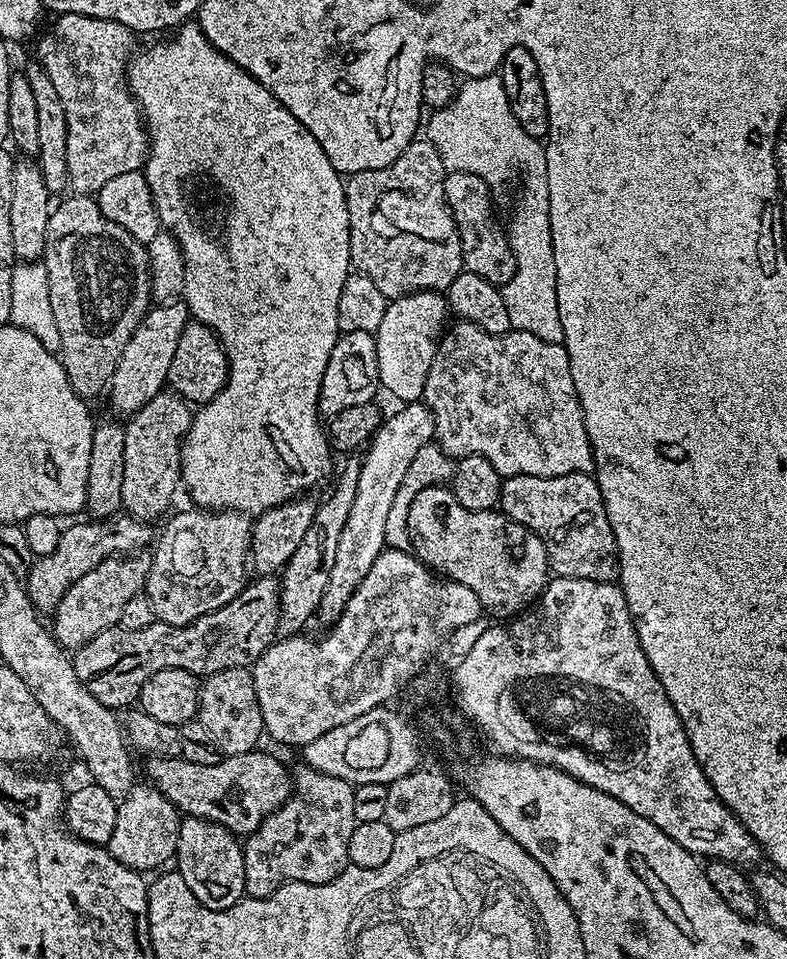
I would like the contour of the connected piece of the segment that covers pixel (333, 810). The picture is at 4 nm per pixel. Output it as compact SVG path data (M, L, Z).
M300 766L294 772L294 791L291 798L278 810L274 810L243 841L244 865L246 866L245 893L249 897L269 896L274 894L284 884L291 884L293 880L307 884L321 884L330 882L342 870L349 867L348 847L350 838L356 829L354 818L354 787L342 778L334 778L314 768Z

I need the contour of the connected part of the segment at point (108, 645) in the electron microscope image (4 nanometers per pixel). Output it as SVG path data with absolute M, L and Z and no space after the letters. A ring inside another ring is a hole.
M275 575L255 577L256 581L249 583L241 590L240 595L235 596L226 606L222 606L218 610L214 610L210 614L206 614L202 618L198 618L193 624L161 624L159 622L152 624L146 630L126 630L122 627L107 628L102 630L102 634L94 634L94 638L90 638L82 647L75 649L72 656L72 665L74 666L74 674L78 674L78 678L86 686L86 690L90 690L90 694L94 694L94 698L98 698L98 702L102 702L102 706L113 710L127 709L128 703L135 701L139 697L142 690L142 682L146 682L146 678L150 678L150 674L158 674L158 670L163 668L181 668L182 670L190 670L197 678L205 676L213 676L218 670L226 670L227 668L248 668L256 663L257 658L264 653L267 648L277 639L280 630L280 581Z

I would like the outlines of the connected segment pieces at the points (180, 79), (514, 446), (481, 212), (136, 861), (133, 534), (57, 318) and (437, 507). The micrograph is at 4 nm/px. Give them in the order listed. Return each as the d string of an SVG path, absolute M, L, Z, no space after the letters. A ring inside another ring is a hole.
M185 22L175 29L161 44L152 44L145 52L137 51L135 55L127 61L126 64L126 83L128 91L132 93L132 97L140 106L140 115L144 117L146 131L148 133L148 159L145 160L142 173L146 178L146 182L150 186L150 194L154 206L158 210L158 218L163 231L172 233L174 239L180 244L180 249L184 255L184 294L182 297L183 303L188 305L188 310L191 319L202 322L207 328L211 328L216 336L220 339L220 345L224 348L225 354L228 355L228 380L224 383L224 389L217 394L215 398L208 404L199 405L198 411L193 415L192 425L190 430L182 438L182 447L180 450L180 478L183 487L188 487L188 492L192 495L191 503L197 508L205 510L231 510L234 512L242 512L245 514L259 514L273 508L279 504L284 504L288 500L297 499L307 488L312 488L315 484L320 484L328 476L328 471L332 468L332 459L334 453L330 445L328 445L328 433L326 431L325 421L320 414L320 391L322 390L322 374L326 374L326 362L330 362L330 350L334 350L336 340L342 335L338 326L338 298L342 294L342 286L346 282L346 278L350 274L352 268L352 255L350 254L350 218L346 210L346 198L344 197L344 180L341 173L336 171L336 167L330 162L330 158L326 158L326 150L322 150L322 146L318 146L318 138L314 138L314 134L310 134L310 130L306 130L306 126L302 126L302 122L298 122L298 118L294 118L294 114L290 114L290 110L286 110L286 106L282 106L282 102L278 102L278 98L274 98L274 94L270 94L270 90L266 90L266 86L262 86L257 80L246 70L242 70L242 66L235 64L230 58L226 58L226 54L222 54L217 48L212 45L206 38L206 34L200 29L199 23Z
M460 320L456 322L453 328L451 325L440 338L440 345L434 354L434 362L430 362L430 374L426 374L426 386L424 387L422 400L434 414L435 443L441 449L443 455L448 458L481 456L490 462L490 466L494 466L494 470L498 470L501 478L509 476L554 478L555 476L565 476L575 472L591 473L596 467L592 457L590 438L586 434L586 422L582 414L582 406L578 394L574 390L574 378L570 374L570 358L566 354L563 344L539 340L534 338L534 334L526 334L515 330L506 333L505 336L495 336L478 326L474 326L469 320Z
M448 172L444 178L444 197L448 208L452 211L452 217L456 223L456 229L460 235L462 246L462 258L464 259L464 271L478 274L480 278L486 278L486 282L502 286L510 282L516 273L514 254L508 245L508 238L503 227L496 225L496 216L492 213L492 196L488 183L481 176L475 176L469 172Z
M137 782L116 805L114 834L110 834L110 842L106 845L108 853L122 866L141 874L148 874L151 868L163 869L167 865L164 863L175 857L181 819L181 813L155 784Z
M117 514L107 520L88 523L92 524L72 524L69 528L67 525L61 531L58 546L50 554L33 559L31 567L26 572L26 587L37 612L55 612L66 590L70 590L70 586L74 586L74 582L78 582L82 574L90 574L90 570L94 570L98 562L111 556L127 556L137 550L147 549L153 539L152 532L148 529L151 527L145 521L136 520L127 514Z
M68 194L64 198L57 208L55 205L49 211L42 262L46 266L54 322L58 322L60 365L66 370L66 378L70 378L70 386L77 394L93 398L111 384L118 358L122 358L122 350L126 350L126 342L130 342L130 334L134 334L138 322L150 307L152 287L148 281L148 250L126 234L122 226L110 222L91 195Z
M437 486L422 489L410 505L409 538L416 559L428 565L441 577L470 586L478 594L480 607L485 613L493 612L496 618L512 618L523 613L544 591L550 579L548 555L544 543L526 526L508 519L503 512L471 512L454 498L451 487Z

